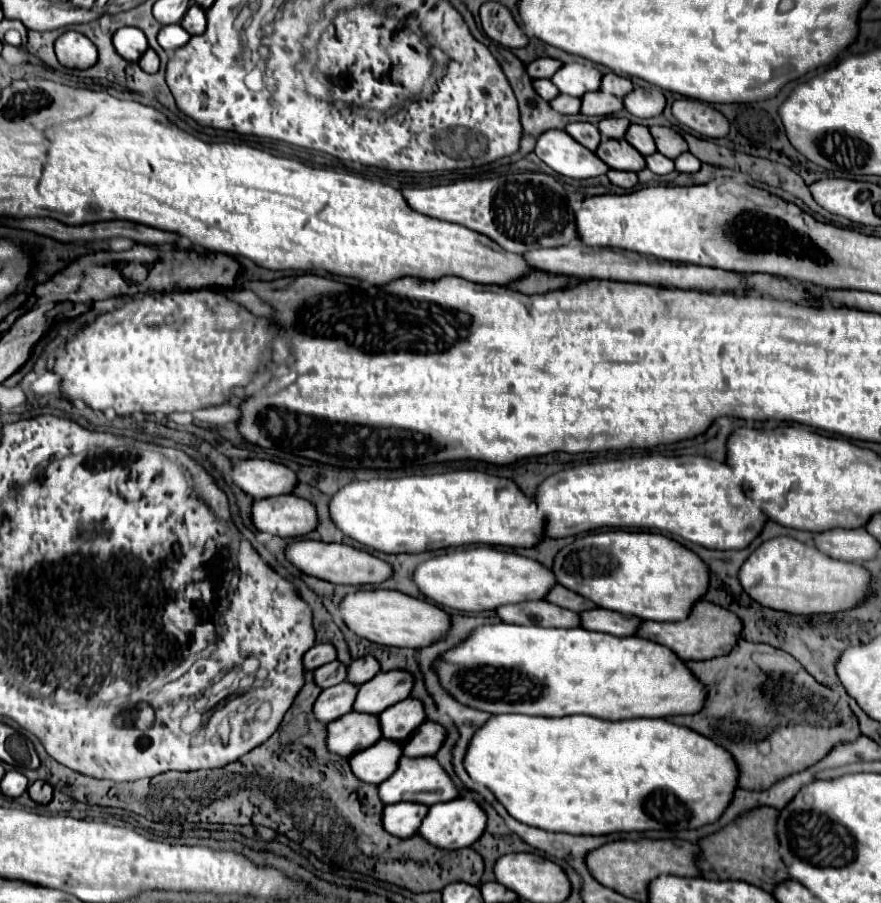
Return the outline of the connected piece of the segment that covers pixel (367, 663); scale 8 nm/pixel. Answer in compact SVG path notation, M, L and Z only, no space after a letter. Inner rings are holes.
M365 655L365 657L355 659L355 661L351 663L347 681L355 683L355 685L361 685L361 683L367 683L369 679L373 679L379 671L381 671L379 661L377 661L373 655Z

